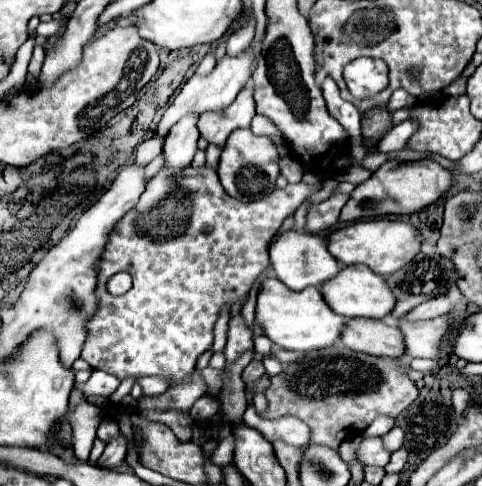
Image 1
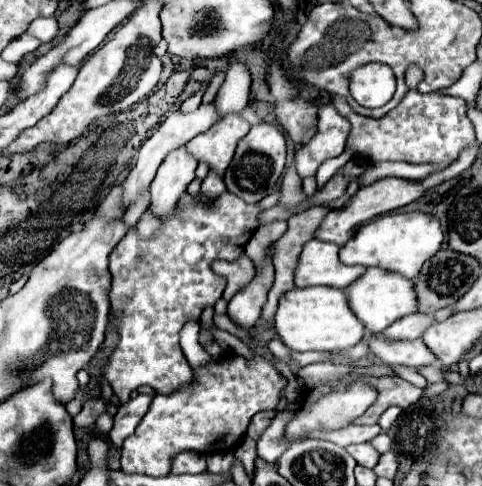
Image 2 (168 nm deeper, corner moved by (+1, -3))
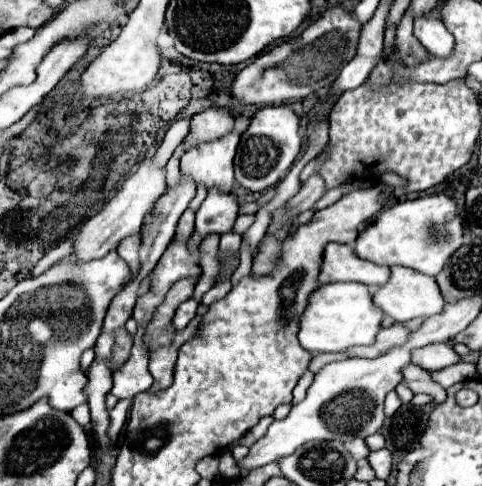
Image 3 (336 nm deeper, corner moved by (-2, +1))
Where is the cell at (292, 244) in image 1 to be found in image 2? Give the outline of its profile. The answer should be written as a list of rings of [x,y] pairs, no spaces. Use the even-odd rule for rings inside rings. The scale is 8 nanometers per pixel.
[[[308,240],[296,268],[296,286],[348,288],[366,272],[364,266],[344,266],[338,260],[338,246],[322,240]]]

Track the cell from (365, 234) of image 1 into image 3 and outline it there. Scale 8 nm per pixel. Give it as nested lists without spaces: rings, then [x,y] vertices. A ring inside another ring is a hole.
[[[445,194],[423,196],[417,200],[395,202],[385,208],[355,240],[355,254],[363,260],[383,266],[407,266],[427,276],[435,276],[459,246],[463,244],[463,220],[457,214],[457,204]]]

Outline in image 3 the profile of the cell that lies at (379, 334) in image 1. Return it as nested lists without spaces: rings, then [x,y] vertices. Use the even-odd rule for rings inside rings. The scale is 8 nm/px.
[[[429,344],[411,352],[411,362],[423,370],[441,370],[445,366],[457,364],[461,358],[449,344]]]

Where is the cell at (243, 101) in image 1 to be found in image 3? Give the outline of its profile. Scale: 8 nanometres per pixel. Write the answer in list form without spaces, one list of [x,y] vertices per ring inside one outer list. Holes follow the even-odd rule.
[[[227,132],[217,140],[197,144],[181,158],[181,170],[193,176],[197,184],[205,184],[207,188],[219,186],[223,192],[229,192],[235,184],[233,158],[239,136],[239,132]]]

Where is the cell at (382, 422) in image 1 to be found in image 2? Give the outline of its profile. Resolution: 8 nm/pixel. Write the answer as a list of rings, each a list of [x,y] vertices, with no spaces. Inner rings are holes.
[[[390,406],[390,408],[382,414],[382,418],[380,418],[378,424],[380,424],[384,430],[388,430],[392,424],[396,423],[396,420],[400,417],[400,412],[402,412],[400,406]]]

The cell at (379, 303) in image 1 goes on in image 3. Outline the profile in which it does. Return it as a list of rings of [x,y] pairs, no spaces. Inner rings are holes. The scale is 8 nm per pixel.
[[[391,266],[391,276],[389,276],[387,284],[379,286],[373,292],[373,304],[377,308],[381,308],[383,314],[393,318],[395,322],[407,322],[407,320],[417,318],[417,316],[429,318],[429,316],[439,314],[443,310],[443,306],[445,306],[445,300],[443,300],[441,292],[439,292],[439,286],[435,284],[435,280],[431,276],[425,276],[425,274],[415,272],[411,268]]]

